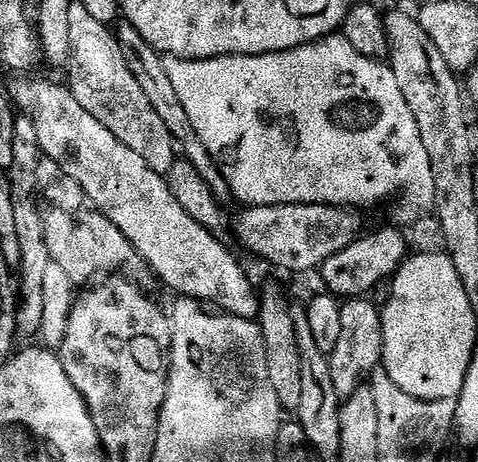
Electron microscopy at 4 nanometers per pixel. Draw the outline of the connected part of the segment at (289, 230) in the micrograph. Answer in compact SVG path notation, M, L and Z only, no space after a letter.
M285 204L284 206L248 206L240 209L240 214L233 218L233 238L239 241L245 249L251 254L256 254L259 258L264 258L267 262L272 262L275 266L280 266L283 270L296 270L297 273L303 274L306 270L318 271L325 264L325 260L329 260L329 256L337 256L337 252L341 252L345 248L349 248L349 244L353 244L355 239L364 233L362 213L356 212L351 208L341 206L322 206L321 204Z

